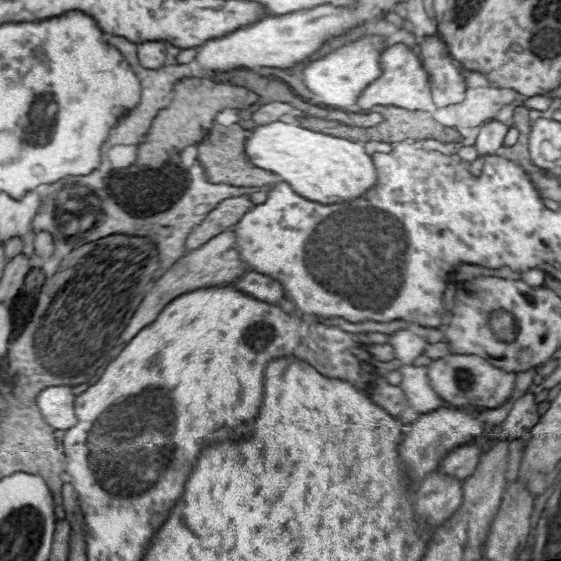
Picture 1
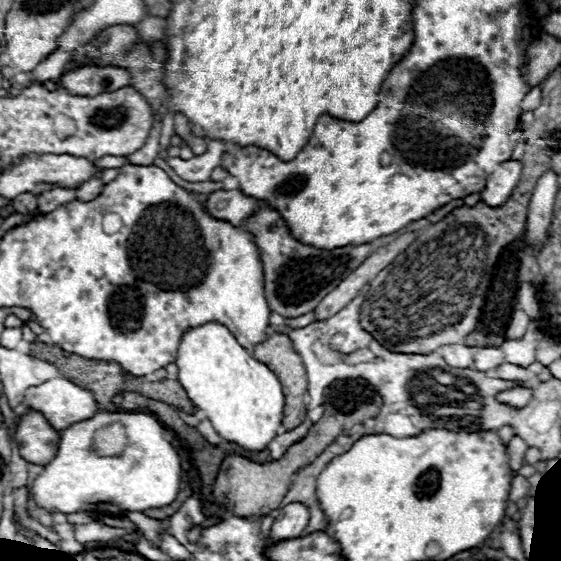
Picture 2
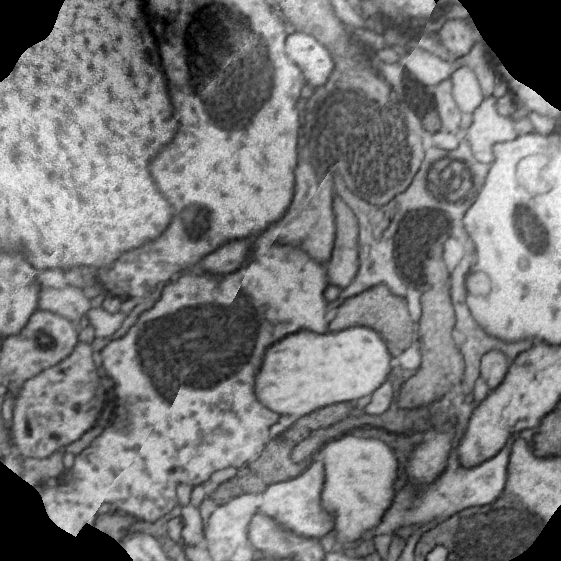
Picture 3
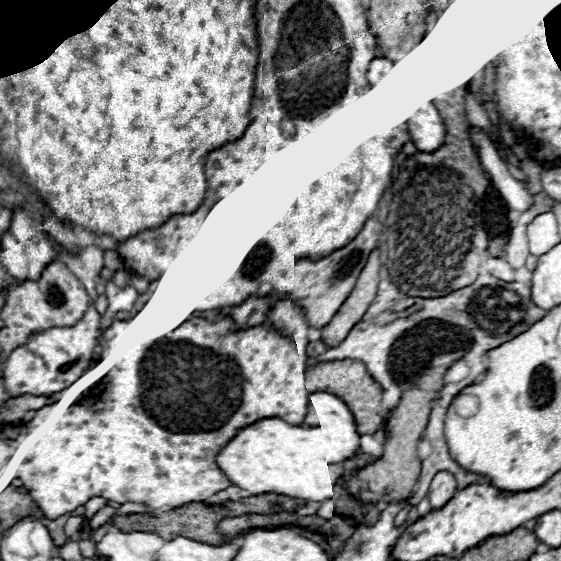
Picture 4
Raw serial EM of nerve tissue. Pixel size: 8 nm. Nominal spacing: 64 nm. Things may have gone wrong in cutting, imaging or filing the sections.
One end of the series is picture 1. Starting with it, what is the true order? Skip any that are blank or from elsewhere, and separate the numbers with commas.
1, 3, 4, 2

